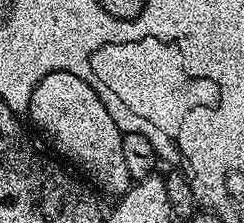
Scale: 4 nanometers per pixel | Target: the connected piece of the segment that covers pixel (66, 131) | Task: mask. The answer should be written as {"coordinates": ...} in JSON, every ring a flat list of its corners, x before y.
{"coordinates":[[69,71,45,75,31,93,30,117,32,126,44,129,52,143,91,176,90,184,100,194,108,193,111,199,118,199,131,188,133,182,121,156,124,130,117,127,113,115,105,111,105,103,97,99,97,91,93,91,85,79,77,79,77,75]]}

